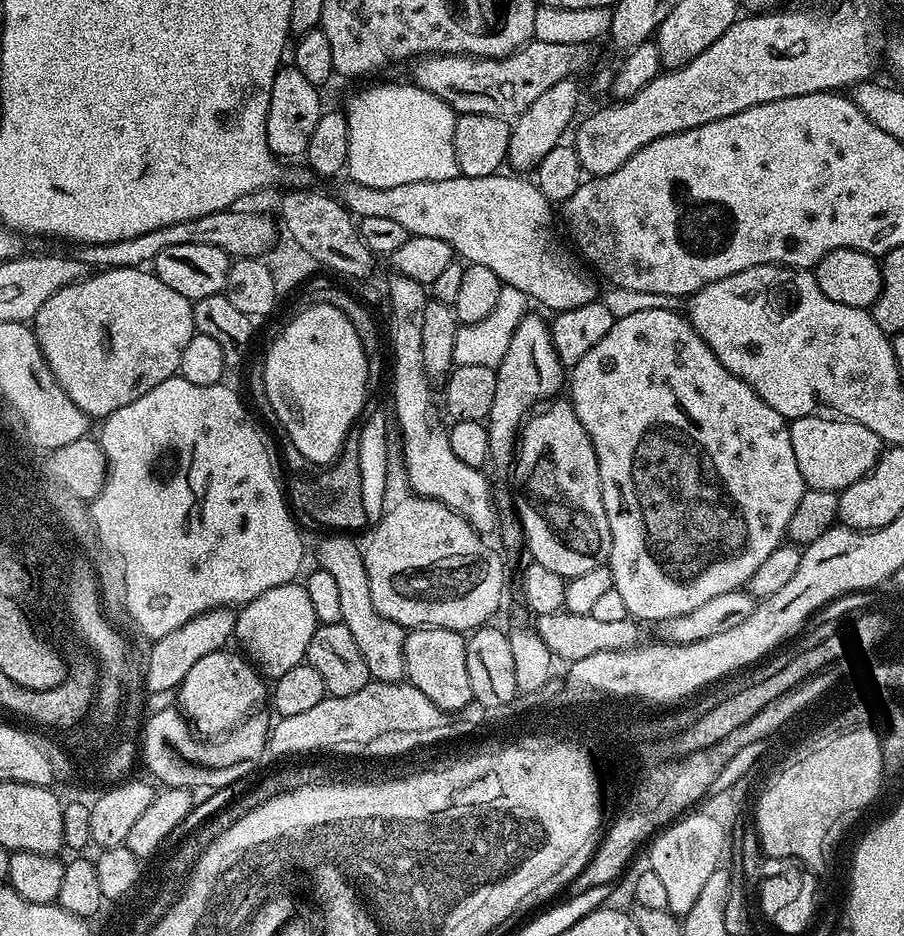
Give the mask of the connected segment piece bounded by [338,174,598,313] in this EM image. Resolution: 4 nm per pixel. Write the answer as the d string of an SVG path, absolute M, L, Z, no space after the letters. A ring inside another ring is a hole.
M497 174L486 178L458 175L445 180L402 182L402 186L389 188L375 188L348 182L338 196L353 217L390 218L393 222L398 222L409 236L442 238L442 242L450 242L453 253L461 261L481 264L494 270L501 285L509 284L514 286L514 290L522 290L522 294L526 294L535 303L537 300L538 303L552 308L553 313L574 310L574 306L586 306L591 300L597 299L597 277L575 255L572 257L564 249L564 244L556 233L558 216L557 213L556 216L552 213L553 201L548 200L546 194L542 194L542 190L531 179L520 174L504 175Z

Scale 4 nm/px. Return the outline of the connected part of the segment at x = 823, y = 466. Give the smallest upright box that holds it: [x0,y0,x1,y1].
[790,414,882,494]

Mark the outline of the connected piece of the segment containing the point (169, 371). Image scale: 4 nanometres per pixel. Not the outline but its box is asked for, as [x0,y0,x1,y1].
[34,267,197,418]

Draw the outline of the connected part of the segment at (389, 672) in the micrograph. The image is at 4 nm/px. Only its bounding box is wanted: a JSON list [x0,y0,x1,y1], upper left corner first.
[316,534,406,683]

